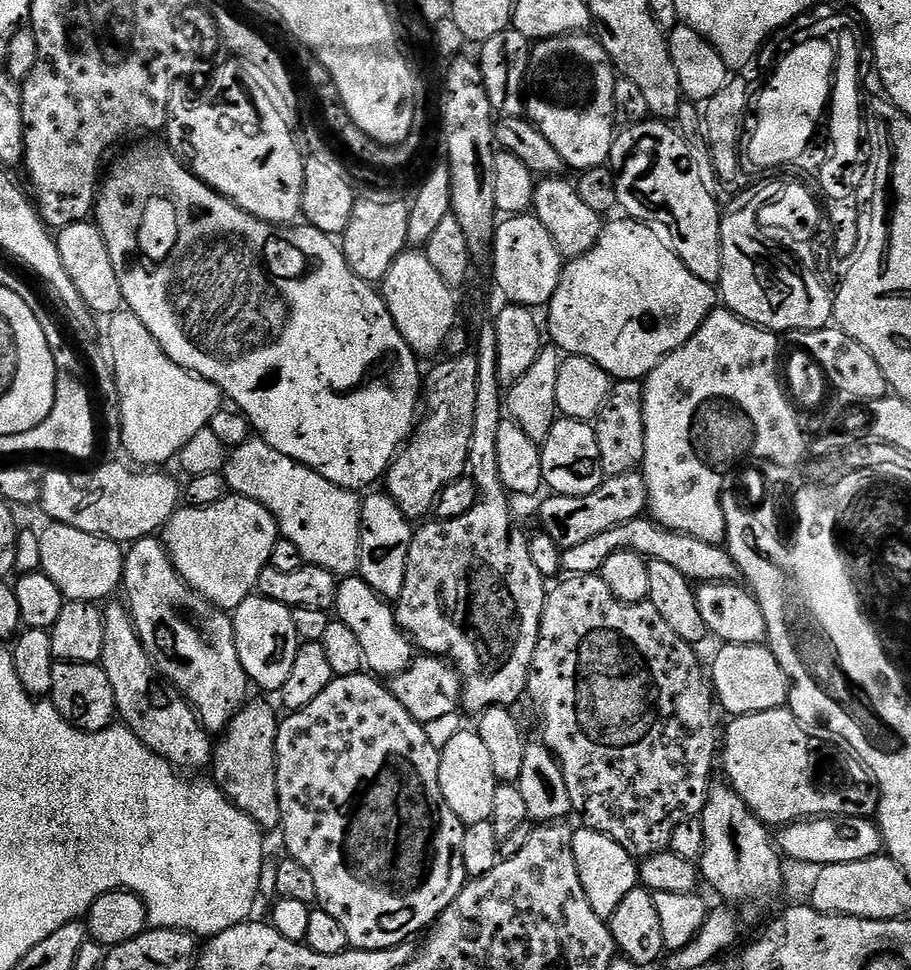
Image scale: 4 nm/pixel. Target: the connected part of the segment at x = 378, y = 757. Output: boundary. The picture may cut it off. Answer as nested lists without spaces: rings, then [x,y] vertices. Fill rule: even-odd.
[[[372,674],[337,676],[332,679],[330,686],[326,686],[326,690],[322,690],[322,694],[318,694],[318,698],[314,698],[314,702],[310,702],[310,706],[302,706],[302,710],[297,712],[288,712],[281,719],[276,743],[278,802],[282,806],[278,832],[284,835],[284,848],[288,851],[285,853],[314,878],[316,904],[342,925],[349,948],[382,950],[405,943],[412,938],[408,936],[415,932],[423,933],[435,924],[446,906],[450,906],[450,902],[454,902],[454,898],[458,898],[463,890],[466,877],[462,866],[462,838],[466,825],[460,821],[458,814],[454,814],[454,810],[450,810],[450,806],[446,806],[446,798],[442,798],[442,786],[438,782],[439,769],[439,751],[430,746],[424,725],[410,718],[410,714],[406,714],[406,706],[394,698],[391,687]]]

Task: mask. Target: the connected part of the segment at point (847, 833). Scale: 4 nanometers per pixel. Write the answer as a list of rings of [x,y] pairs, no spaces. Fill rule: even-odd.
[[[817,816],[783,825],[778,832],[778,848],[785,857],[804,864],[841,864],[881,855],[884,839],[875,819],[866,816]]]

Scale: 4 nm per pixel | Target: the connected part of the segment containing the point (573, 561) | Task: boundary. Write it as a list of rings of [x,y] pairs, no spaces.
[[[648,516],[620,524],[587,539],[586,542],[579,543],[578,546],[565,549],[560,557],[561,569],[569,575],[595,575],[599,573],[600,567],[605,564],[611,553],[622,551],[636,552],[645,559],[669,563],[681,571],[688,580],[698,584],[733,583],[741,577],[737,564],[725,547],[702,542],[692,535],[670,531]]]

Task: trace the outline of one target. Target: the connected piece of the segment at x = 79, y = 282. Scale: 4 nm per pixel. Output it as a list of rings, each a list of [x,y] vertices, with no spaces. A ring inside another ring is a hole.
[[[91,219],[79,220],[59,229],[55,238],[58,254],[62,254],[62,266],[66,266],[66,274],[70,274],[74,290],[82,294],[89,313],[96,315],[97,312],[101,318],[107,318],[121,311],[125,307],[122,286],[118,283],[118,270],[114,270],[114,262],[110,262],[110,250],[106,250],[106,238],[102,238],[100,227]]]

